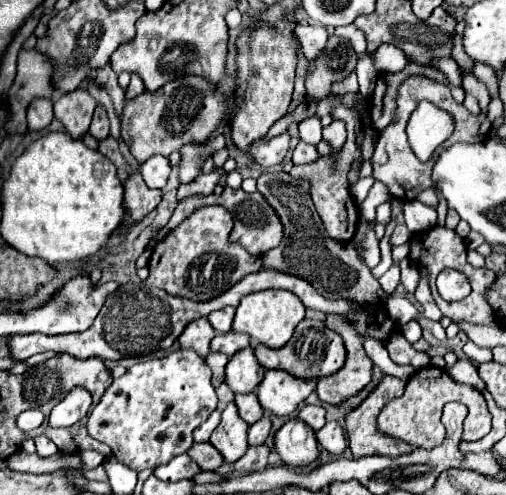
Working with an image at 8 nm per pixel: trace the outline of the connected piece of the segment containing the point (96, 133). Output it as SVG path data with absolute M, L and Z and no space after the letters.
M102 105L96 107L94 111L94 119L92 119L92 125L88 129L88 133L96 139L96 141L102 141L108 137L108 131L110 131L110 121L108 121L108 115L104 111Z

